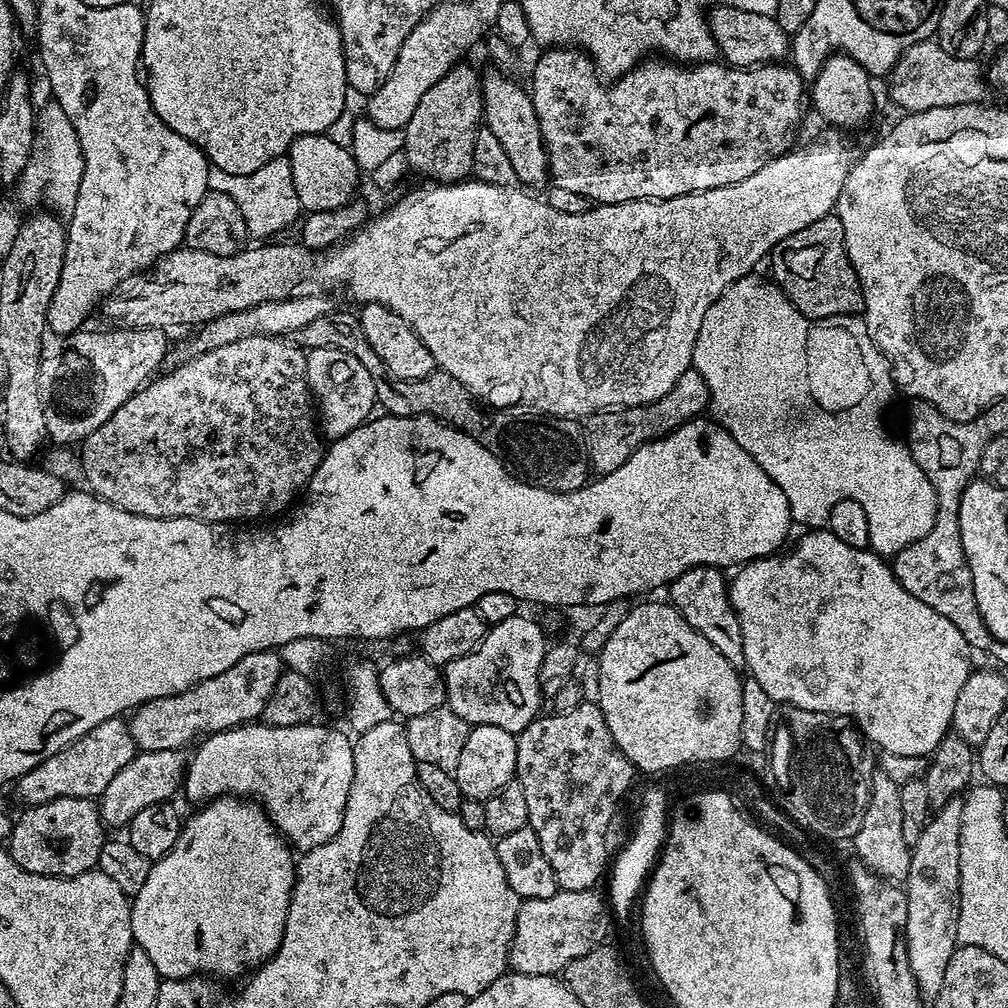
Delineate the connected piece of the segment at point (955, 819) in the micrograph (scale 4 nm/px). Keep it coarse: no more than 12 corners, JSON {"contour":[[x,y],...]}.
{"contour":[[963,799],[911,845],[906,954],[936,999],[958,947]]}

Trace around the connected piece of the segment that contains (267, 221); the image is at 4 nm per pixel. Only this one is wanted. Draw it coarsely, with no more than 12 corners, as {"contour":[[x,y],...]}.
{"contour":[[287,157],[246,175],[209,167],[258,240],[302,212]]}

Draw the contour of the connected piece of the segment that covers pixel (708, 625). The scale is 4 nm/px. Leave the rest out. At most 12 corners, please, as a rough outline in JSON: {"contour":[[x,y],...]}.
{"contour":[[710,566],[667,585],[682,618],[730,662],[745,667],[729,581]]}

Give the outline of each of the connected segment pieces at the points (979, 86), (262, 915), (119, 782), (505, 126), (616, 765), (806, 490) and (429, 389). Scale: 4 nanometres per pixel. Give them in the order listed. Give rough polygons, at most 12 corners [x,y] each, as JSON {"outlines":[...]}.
{"outlines":[[[929,38],[886,83],[905,113],[983,101],[976,60]],[[217,796],[131,897],[165,980],[270,959],[296,881],[259,803]],[[179,748],[137,751],[98,797],[109,829],[171,801],[186,771]],[[485,75],[483,123],[520,184],[549,183],[529,89]],[[599,703],[516,736],[528,827],[562,892],[609,871],[634,766]],[[749,274],[706,310],[711,419],[825,527],[877,556],[936,521],[880,415],[859,315],[810,320]],[[355,311],[302,326],[305,350],[358,358],[387,415],[432,416],[533,488],[589,483],[579,419],[489,410],[437,370],[389,376]]]}

